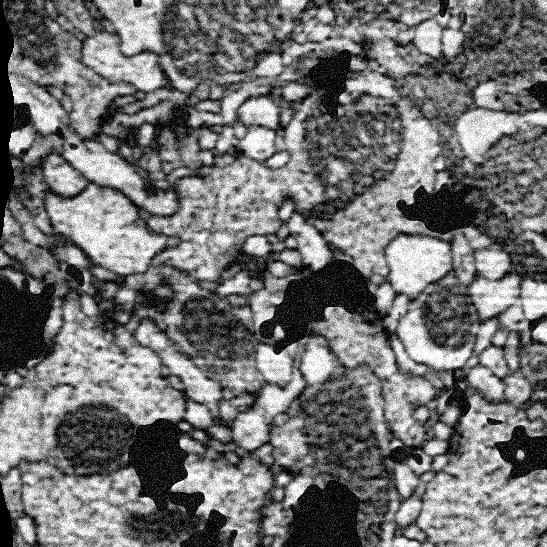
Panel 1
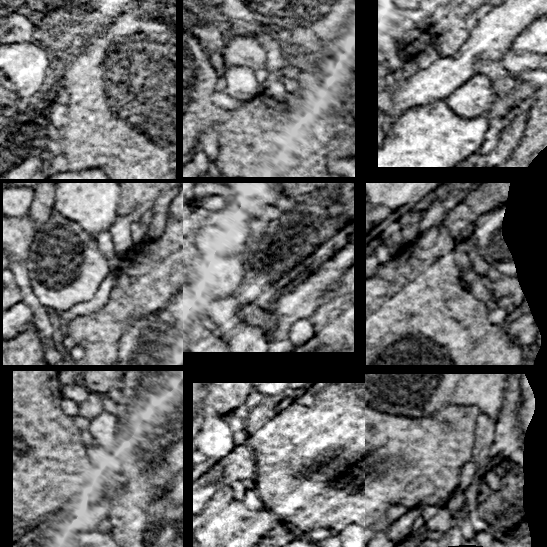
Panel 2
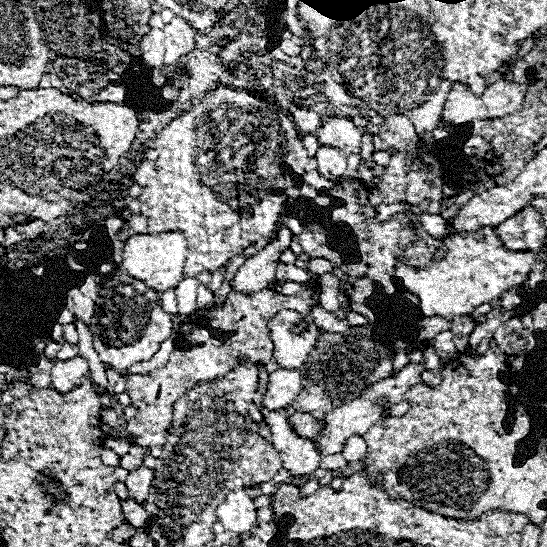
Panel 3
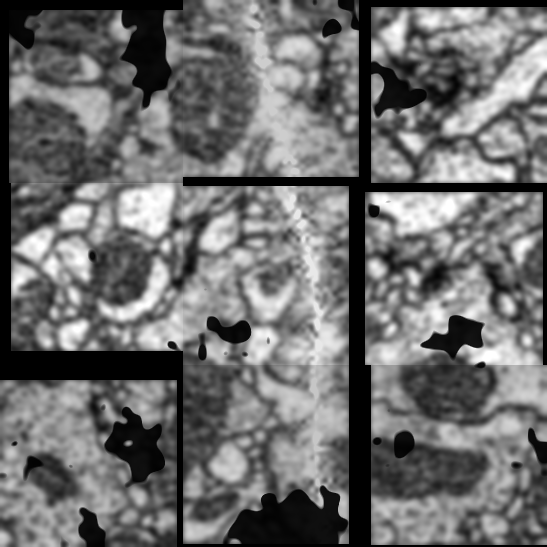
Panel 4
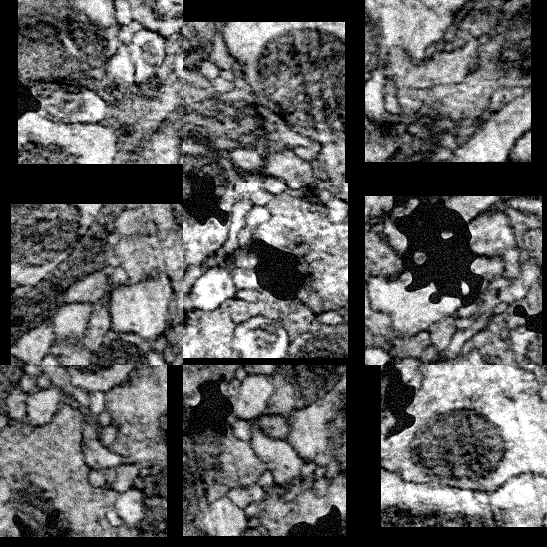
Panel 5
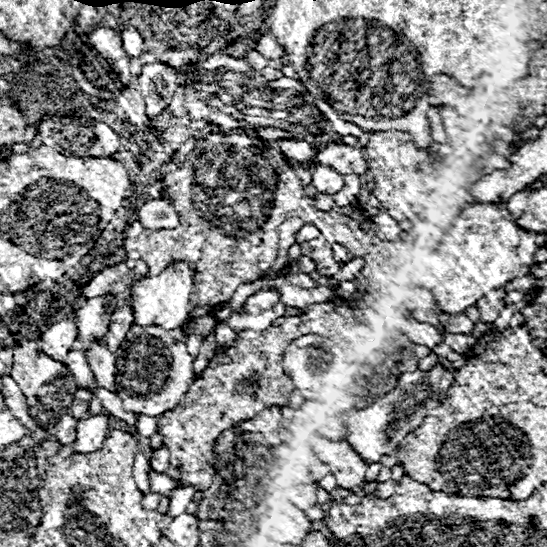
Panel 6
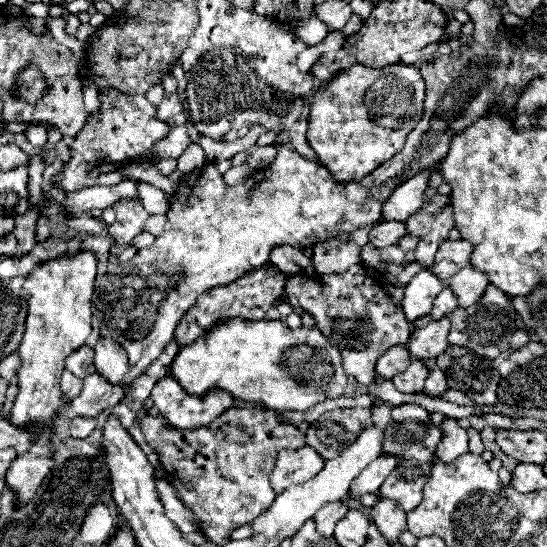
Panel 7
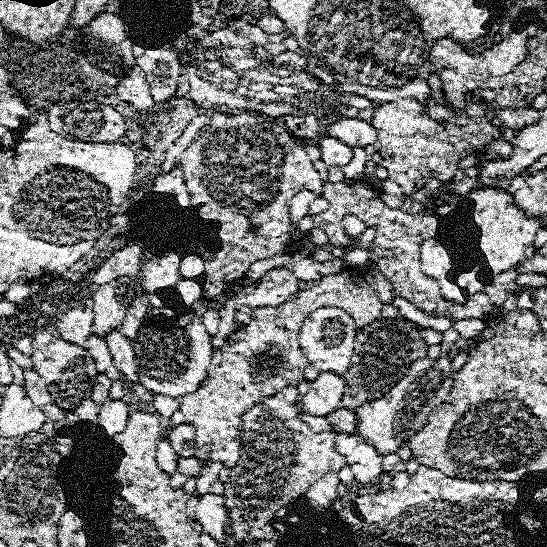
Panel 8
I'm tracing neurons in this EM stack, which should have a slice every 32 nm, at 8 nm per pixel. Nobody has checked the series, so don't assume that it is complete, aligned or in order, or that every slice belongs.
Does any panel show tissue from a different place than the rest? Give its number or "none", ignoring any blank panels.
7

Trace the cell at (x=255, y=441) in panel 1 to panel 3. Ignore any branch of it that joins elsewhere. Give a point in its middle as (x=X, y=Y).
(x=299, y=454)

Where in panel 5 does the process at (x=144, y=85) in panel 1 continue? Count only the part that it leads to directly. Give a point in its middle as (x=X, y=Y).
(x=448, y=67)

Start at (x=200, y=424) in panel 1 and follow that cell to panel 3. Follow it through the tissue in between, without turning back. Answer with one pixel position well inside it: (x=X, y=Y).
(x=354, y=449)

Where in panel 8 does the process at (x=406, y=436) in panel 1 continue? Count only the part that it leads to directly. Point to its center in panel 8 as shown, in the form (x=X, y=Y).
(x=259, y=360)

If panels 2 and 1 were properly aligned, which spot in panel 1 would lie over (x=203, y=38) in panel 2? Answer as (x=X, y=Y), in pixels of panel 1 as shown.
(x=298, y=98)

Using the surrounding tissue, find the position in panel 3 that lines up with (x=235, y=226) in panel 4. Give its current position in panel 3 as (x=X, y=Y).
(x=268, y=269)

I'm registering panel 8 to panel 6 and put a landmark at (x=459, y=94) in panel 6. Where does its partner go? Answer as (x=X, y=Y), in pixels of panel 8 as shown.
(x=459, y=59)

